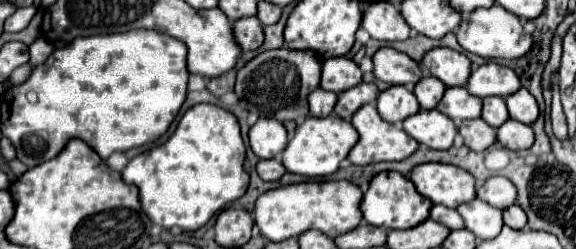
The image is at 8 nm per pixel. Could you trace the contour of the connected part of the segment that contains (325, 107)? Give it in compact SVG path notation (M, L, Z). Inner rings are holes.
M316 88L316 90L308 96L310 116L330 116L330 114L332 114L332 106L336 104L336 98L338 98L338 94Z

